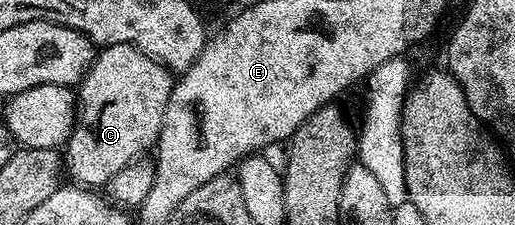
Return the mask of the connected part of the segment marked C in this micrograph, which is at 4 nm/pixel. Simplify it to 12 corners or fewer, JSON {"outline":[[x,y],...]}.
{"outline":[[130,43],[95,54],[64,144],[109,184],[158,142],[176,82]]}

